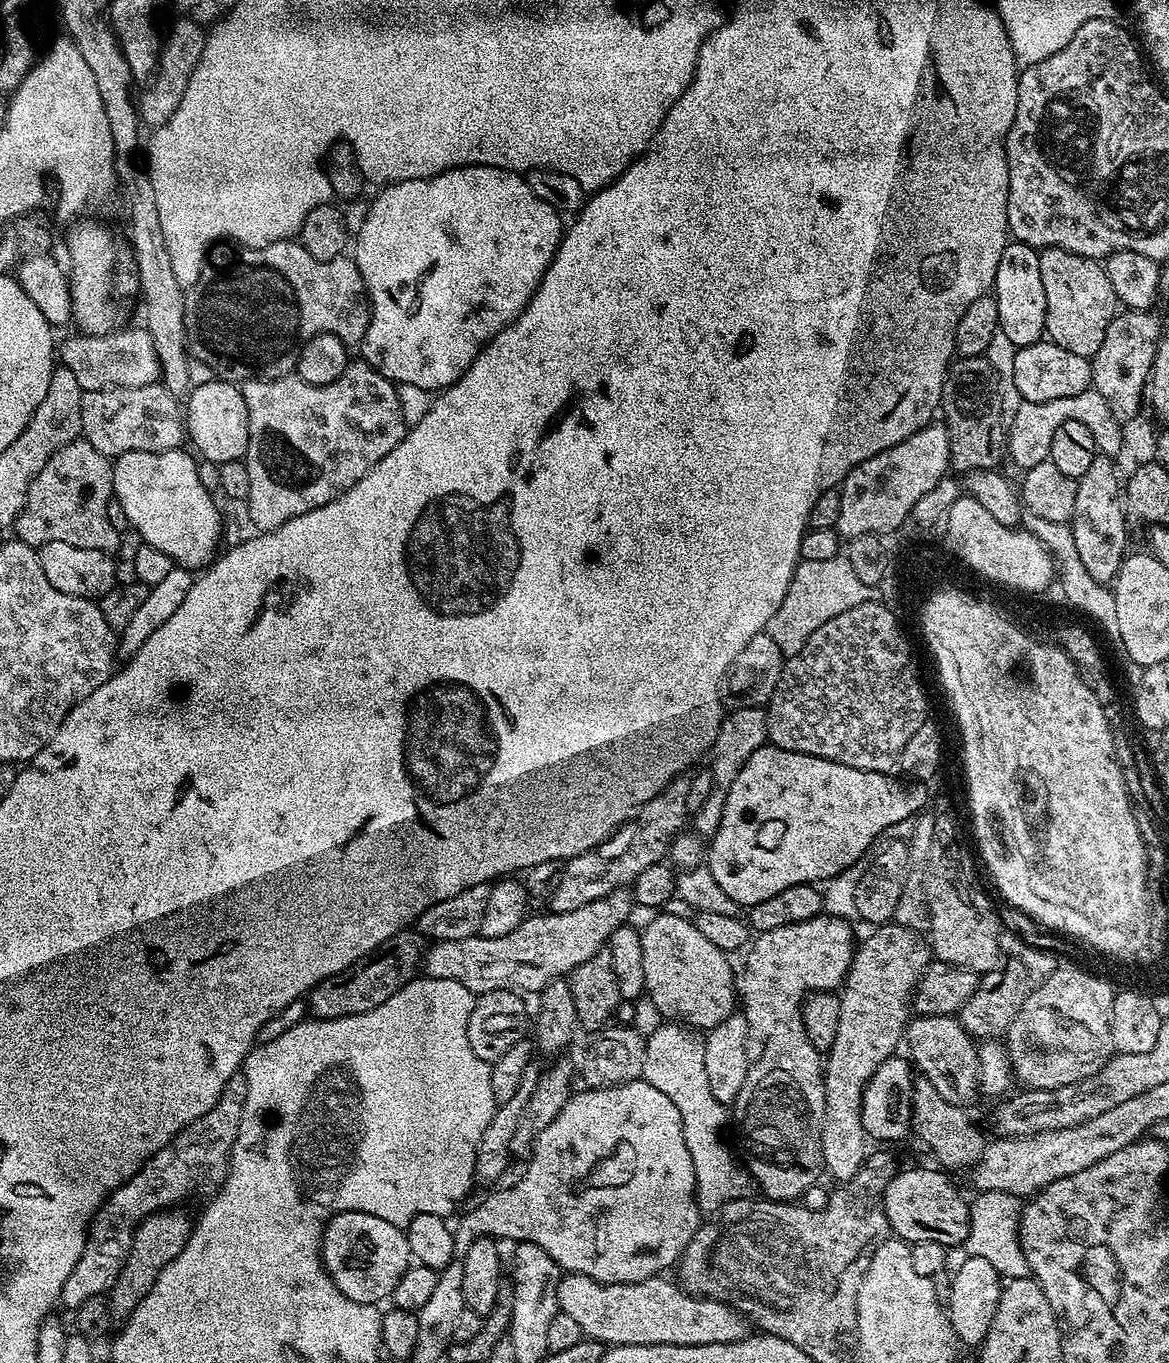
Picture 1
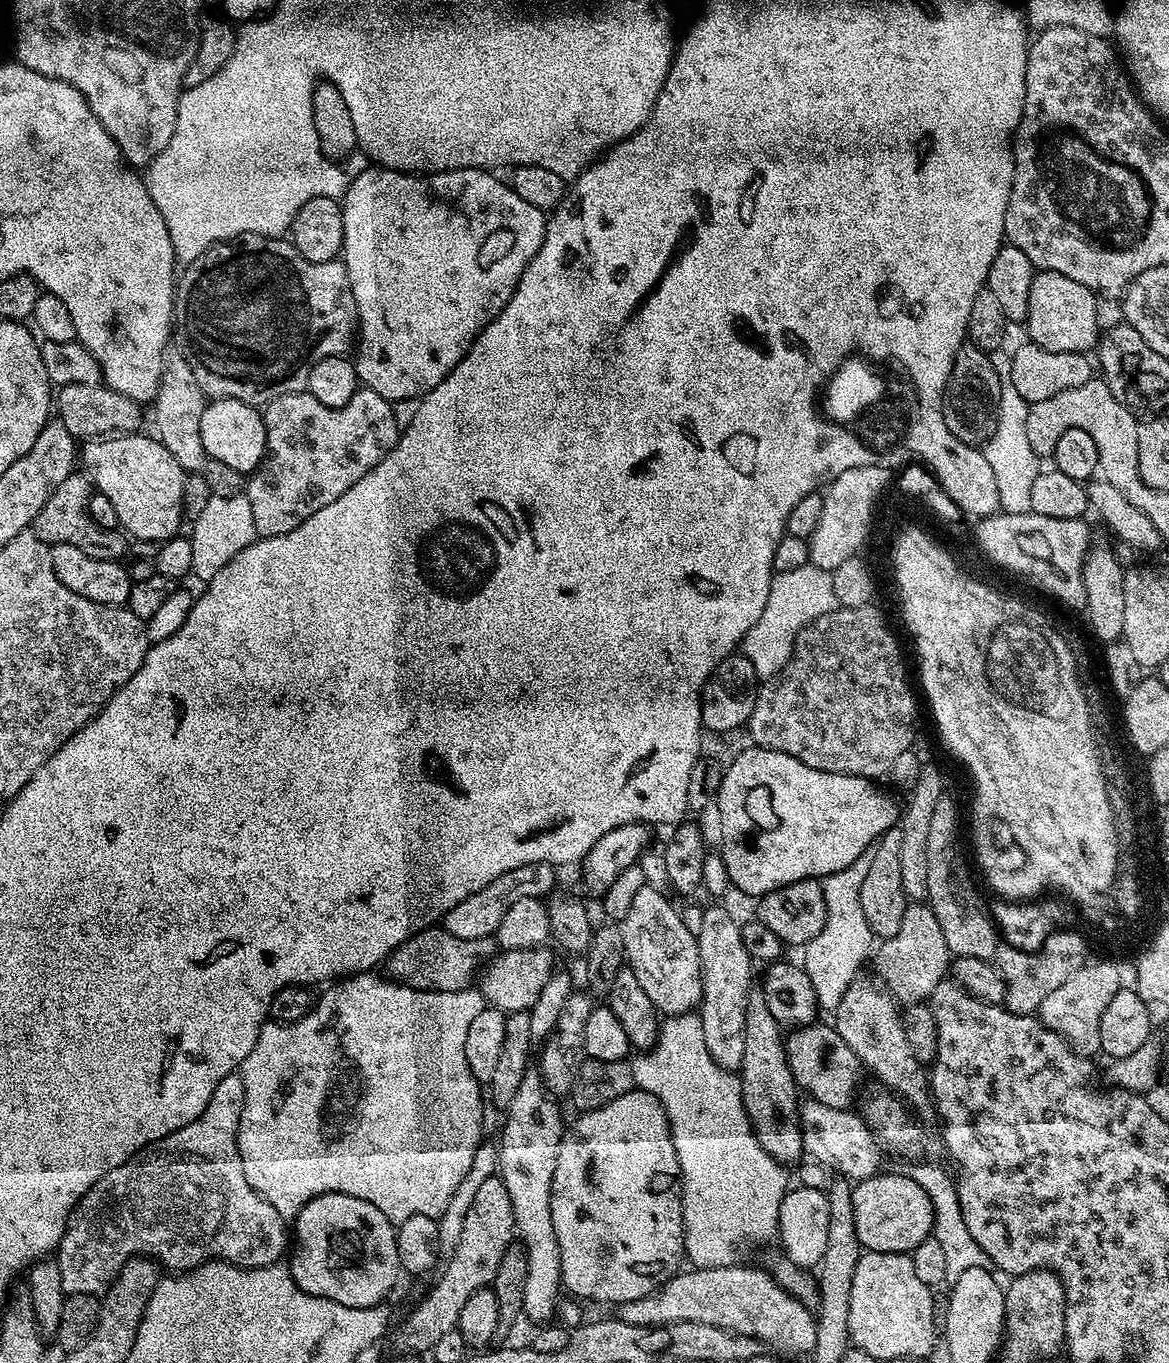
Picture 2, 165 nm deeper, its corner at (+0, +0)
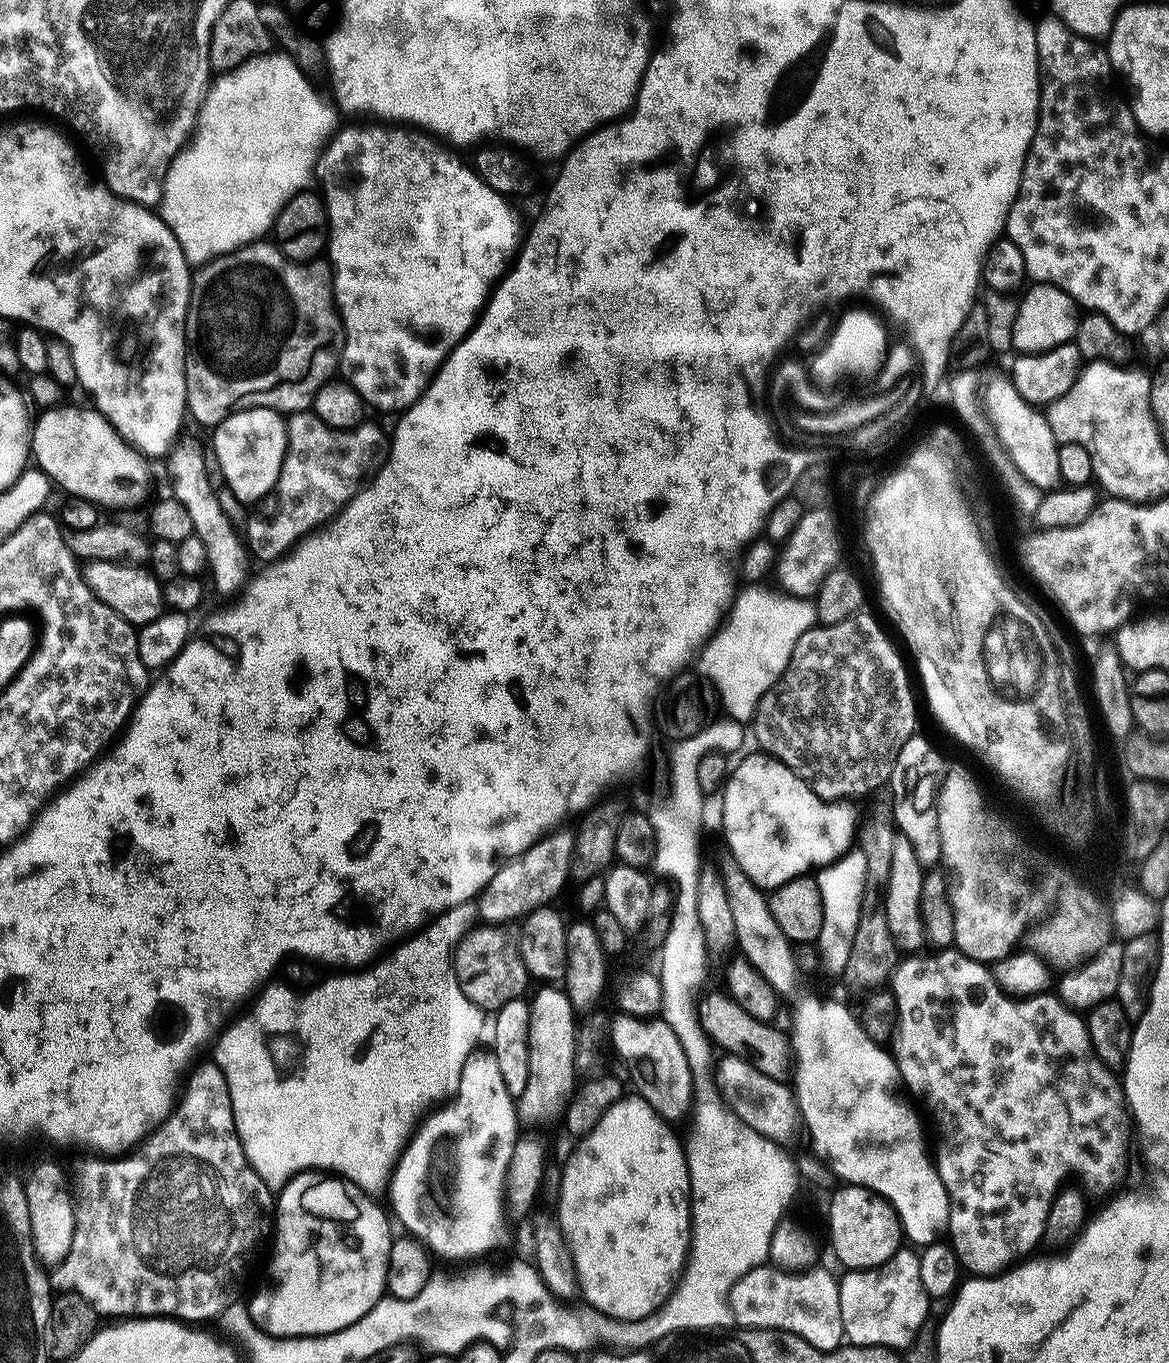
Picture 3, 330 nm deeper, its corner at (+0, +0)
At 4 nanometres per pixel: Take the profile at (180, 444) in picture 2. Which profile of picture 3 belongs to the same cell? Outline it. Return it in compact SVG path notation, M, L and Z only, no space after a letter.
M177 439L172 445L167 457L168 476L172 479L171 495L176 497L182 506L190 513L190 522L195 536L202 538L206 546L208 555L207 571L212 572L212 580L216 583L216 588L220 592L232 592L236 594L243 589L246 581L249 579L248 560L250 553L246 547L245 541L236 534L233 521L225 515L222 506L219 505L217 489L210 486L210 481L206 474L207 455L192 440Z

